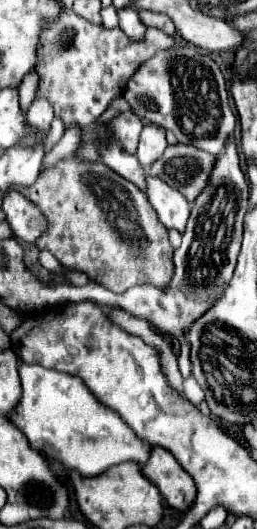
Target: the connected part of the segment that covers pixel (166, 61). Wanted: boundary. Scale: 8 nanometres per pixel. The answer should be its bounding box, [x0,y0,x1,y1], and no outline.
[122,44,236,154]

